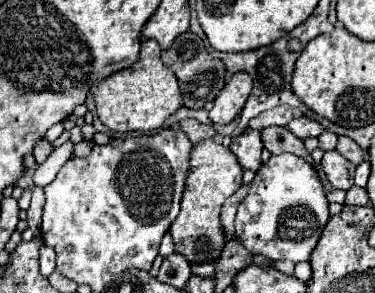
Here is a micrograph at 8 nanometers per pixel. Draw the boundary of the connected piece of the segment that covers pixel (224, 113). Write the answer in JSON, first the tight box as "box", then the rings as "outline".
{"box":[210,72,252,124],"outline":[[[238,72],[230,78],[230,82],[222,88],[218,98],[214,100],[210,114],[210,120],[214,124],[230,124],[236,114],[242,110],[246,98],[252,92],[252,78],[246,72]]]}

